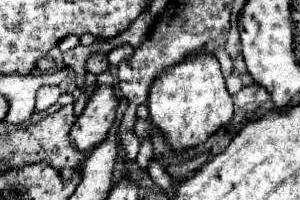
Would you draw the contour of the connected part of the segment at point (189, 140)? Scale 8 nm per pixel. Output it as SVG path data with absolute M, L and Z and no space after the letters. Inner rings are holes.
M200 51L166 69L152 81L148 95L150 121L166 135L174 151L182 151L206 141L232 119L232 97L226 91L220 63L212 53Z

